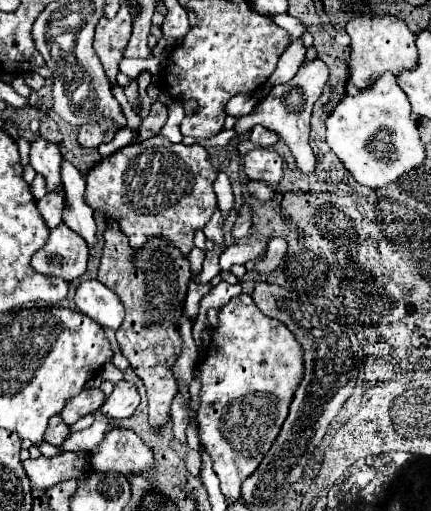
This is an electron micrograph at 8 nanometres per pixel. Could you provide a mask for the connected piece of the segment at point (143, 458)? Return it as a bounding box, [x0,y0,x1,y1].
[91,429,153,475]

